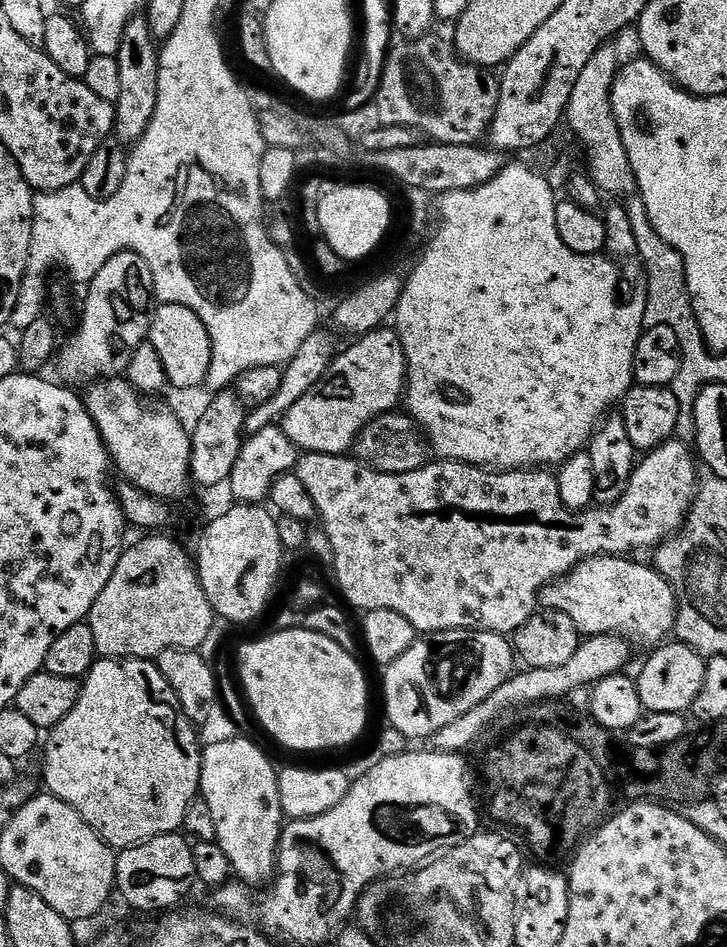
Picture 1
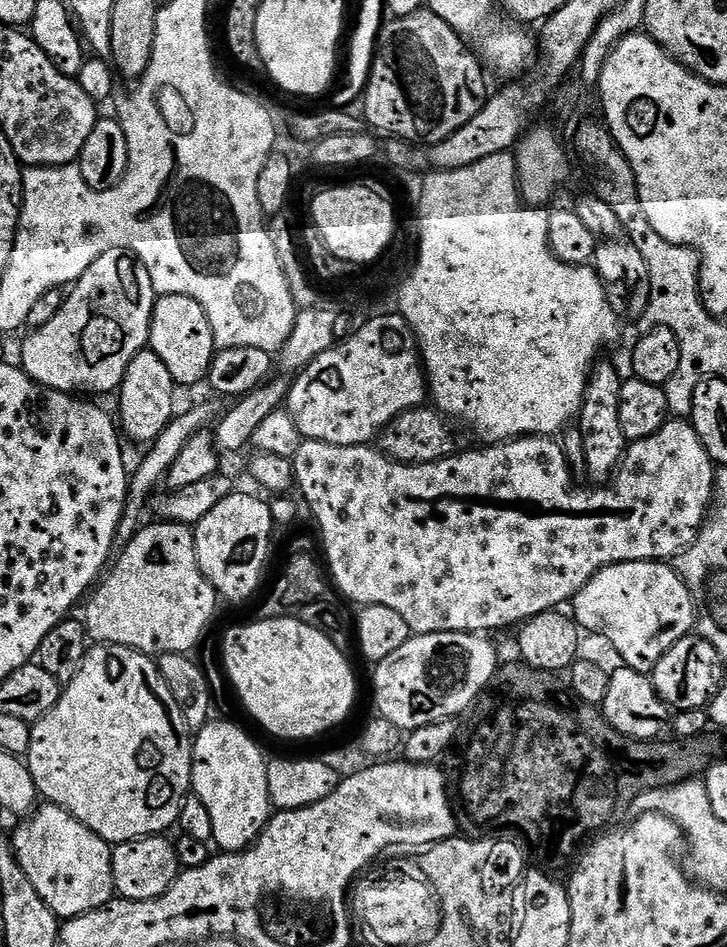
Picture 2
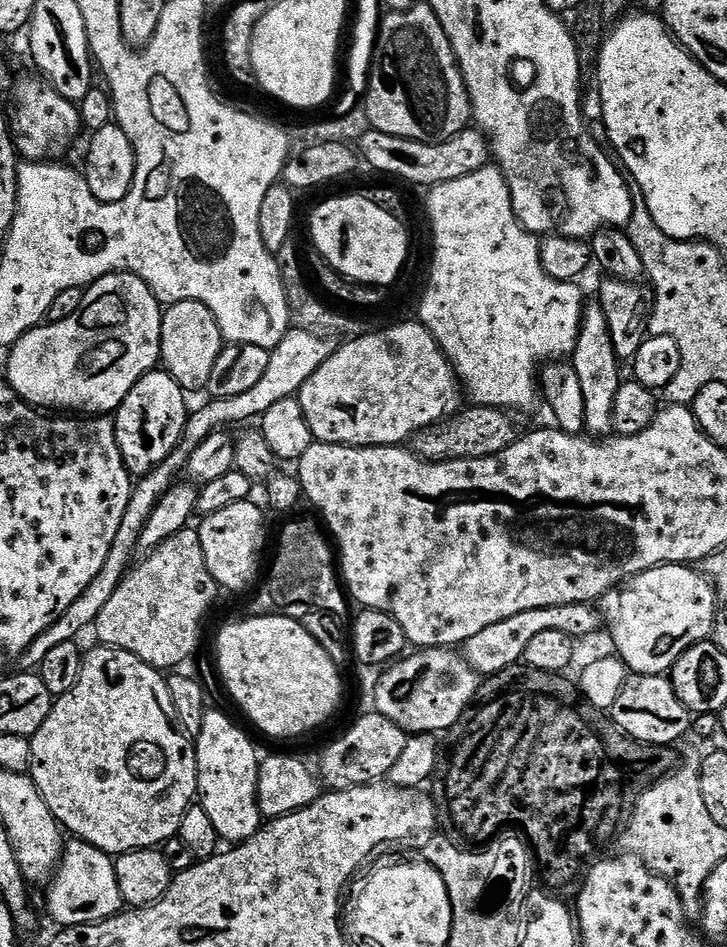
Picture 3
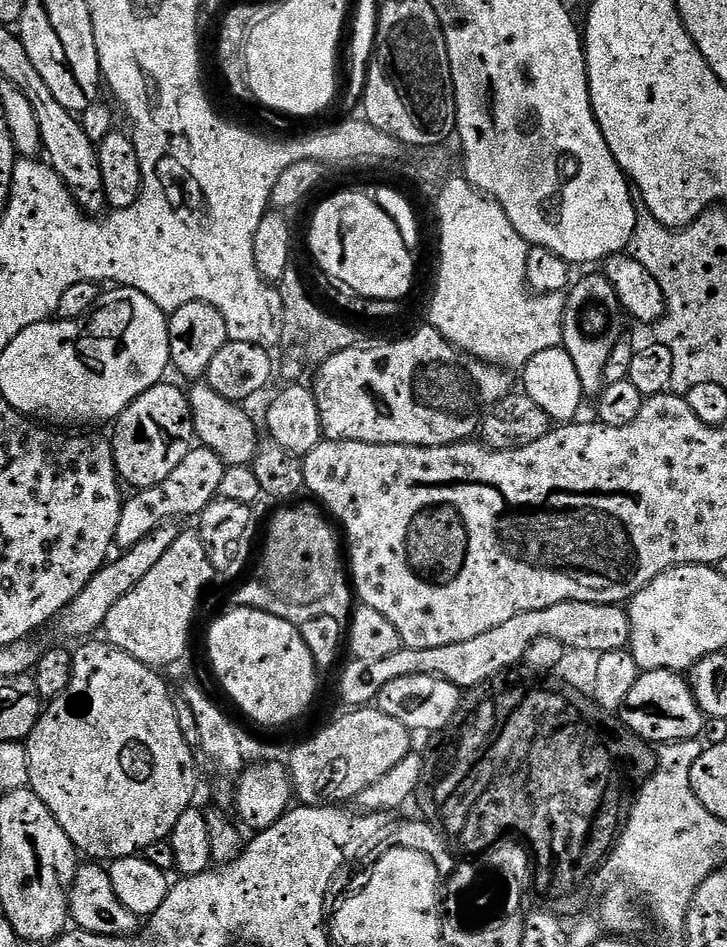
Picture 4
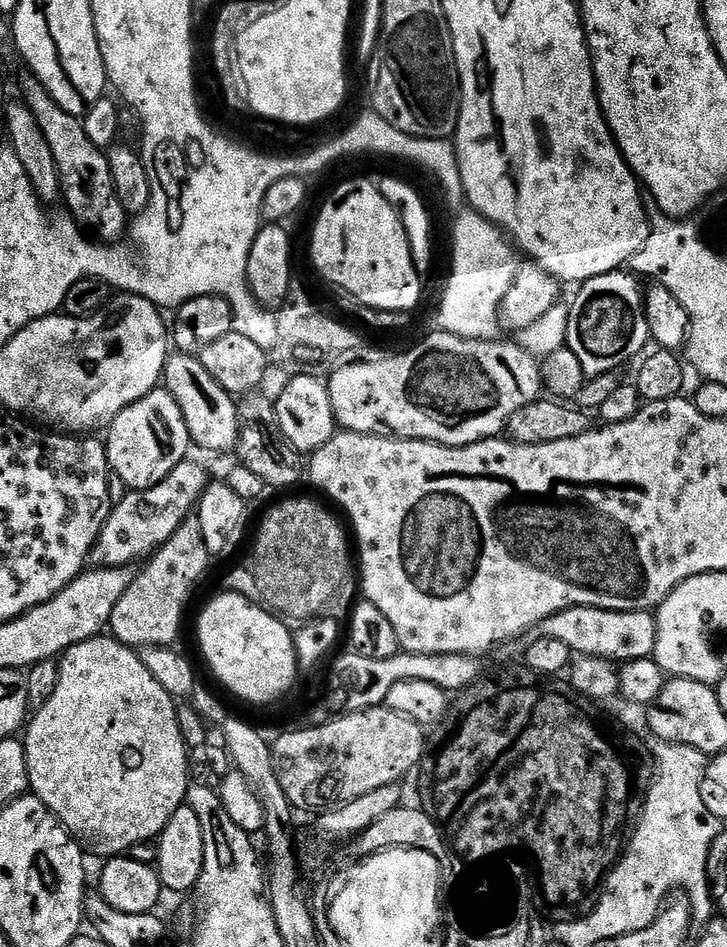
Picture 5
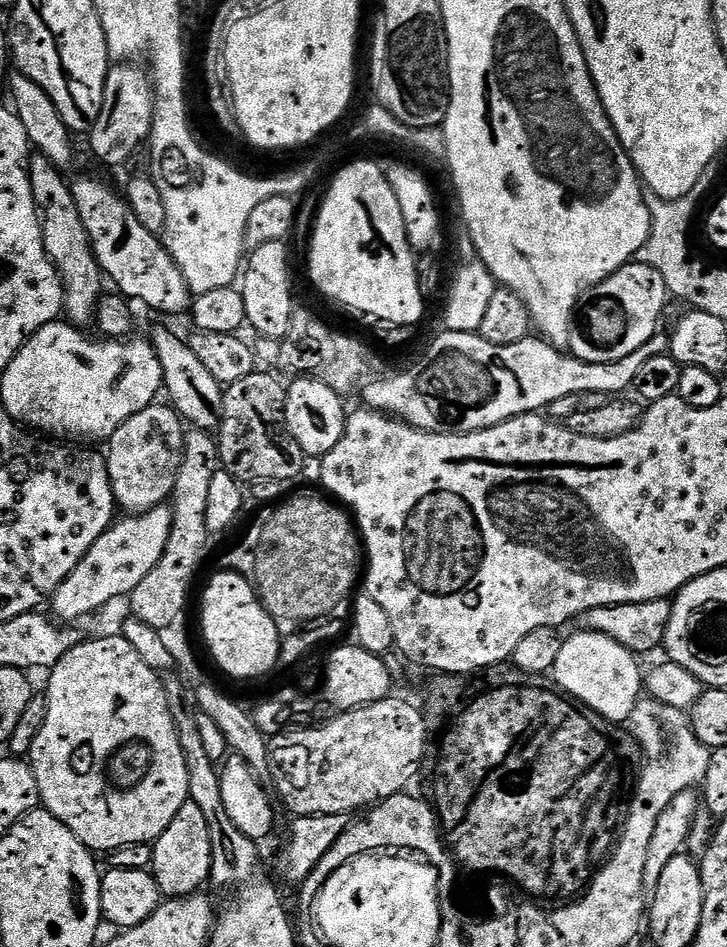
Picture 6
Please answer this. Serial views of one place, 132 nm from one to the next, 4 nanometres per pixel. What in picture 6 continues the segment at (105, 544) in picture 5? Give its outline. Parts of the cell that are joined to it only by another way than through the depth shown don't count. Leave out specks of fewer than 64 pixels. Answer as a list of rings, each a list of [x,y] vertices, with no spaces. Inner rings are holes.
[[[171,507],[149,508],[146,512],[128,514],[123,518],[125,520],[117,519],[96,539],[75,570],[52,593],[50,605],[61,621],[80,622],[76,620],[98,611],[103,604],[119,596],[127,597],[162,558],[172,529]]]

